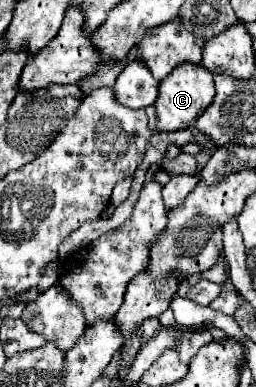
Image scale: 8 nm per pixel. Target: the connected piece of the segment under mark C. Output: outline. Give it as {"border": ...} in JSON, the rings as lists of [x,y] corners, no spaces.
{"border":[[[182,62],[160,82],[158,88],[158,100],[156,100],[156,114],[158,114],[158,128],[162,132],[176,132],[190,128],[194,120],[210,106],[214,98],[214,80],[210,70],[206,70],[202,64],[192,64],[192,62]]]}

